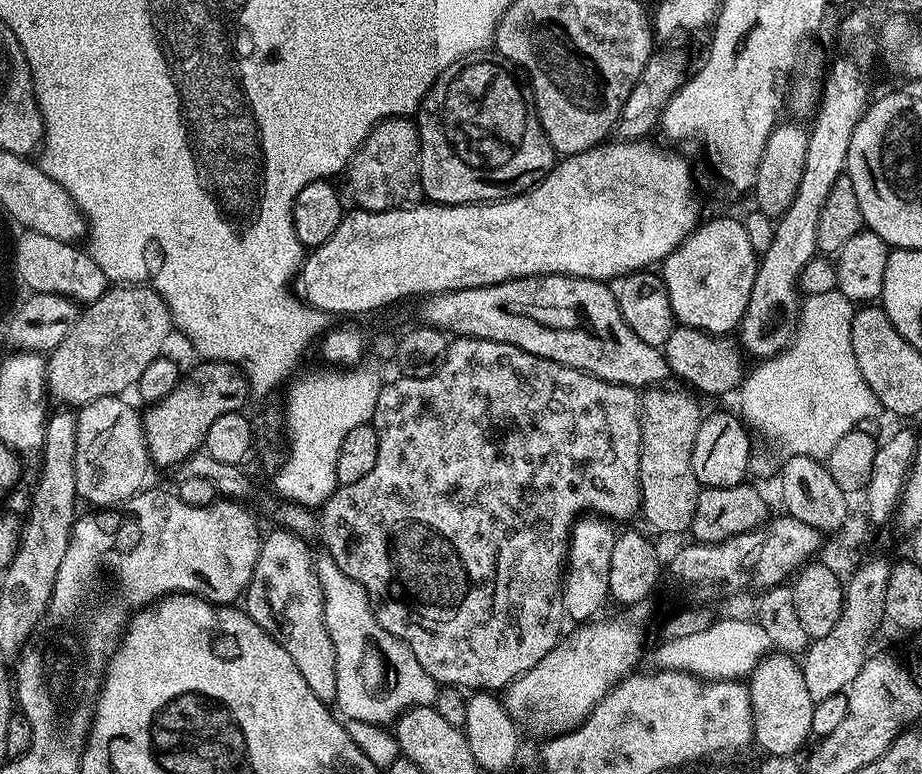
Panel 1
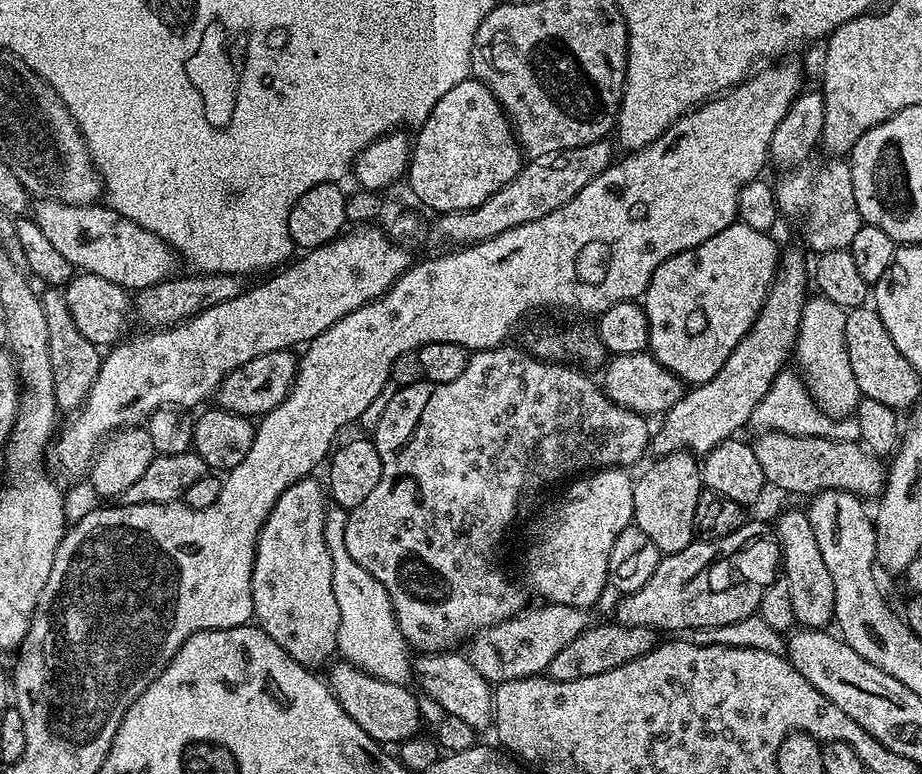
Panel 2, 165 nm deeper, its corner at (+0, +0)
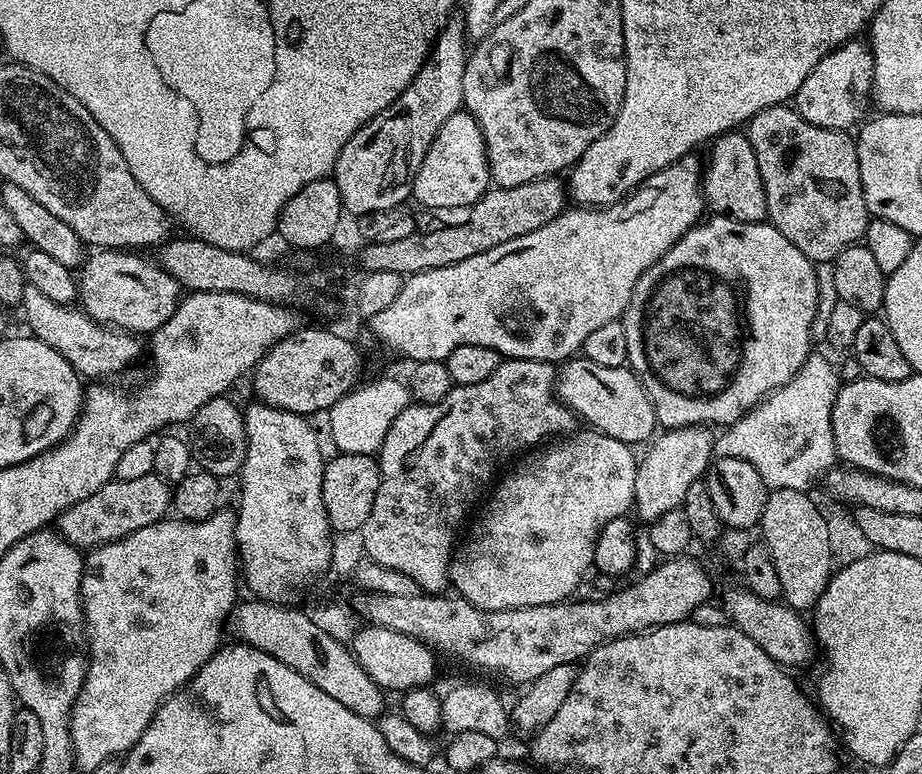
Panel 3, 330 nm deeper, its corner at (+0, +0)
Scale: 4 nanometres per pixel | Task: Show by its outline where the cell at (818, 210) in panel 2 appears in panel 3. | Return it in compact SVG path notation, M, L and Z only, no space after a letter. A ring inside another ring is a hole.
M775 104L748 121L746 135L758 158L762 186L766 190L768 220L817 265L835 261L842 250L863 241L870 219L866 198L862 194L862 178L858 170L856 141L847 131L839 128L819 128L797 114L795 107Z

